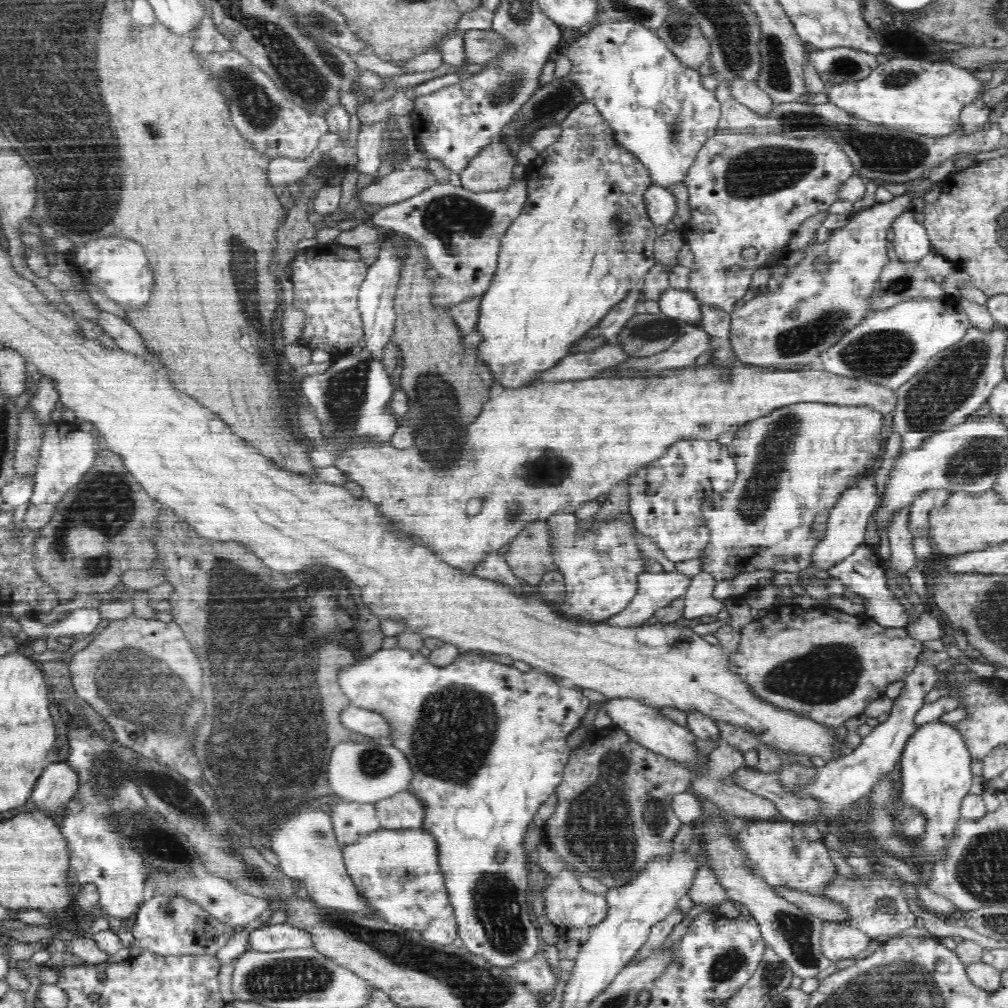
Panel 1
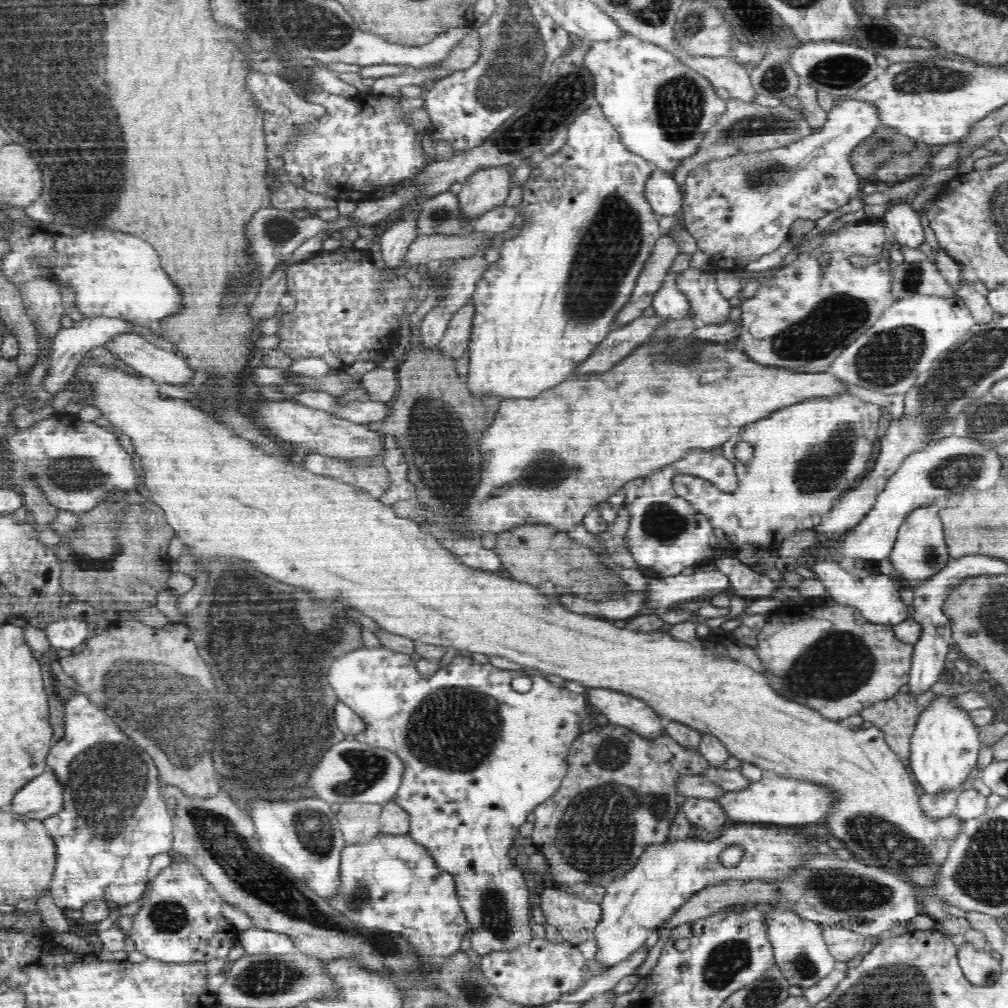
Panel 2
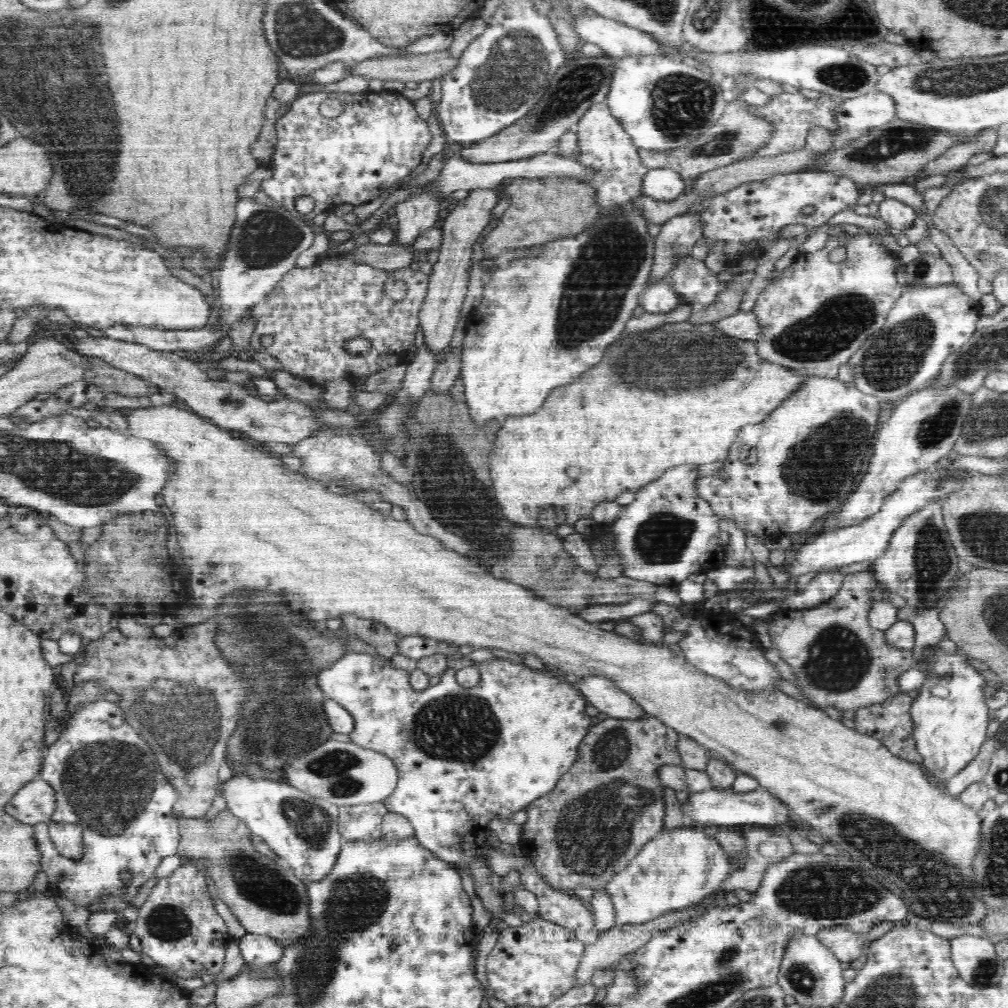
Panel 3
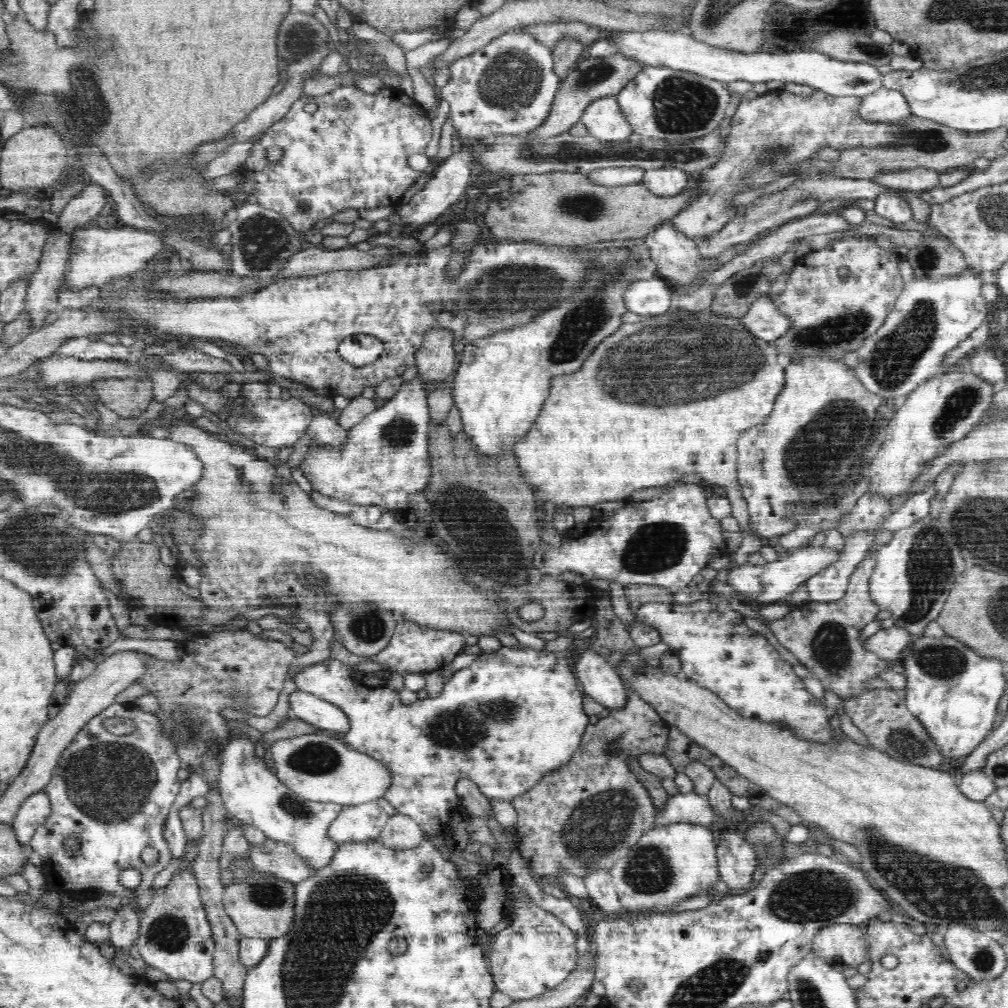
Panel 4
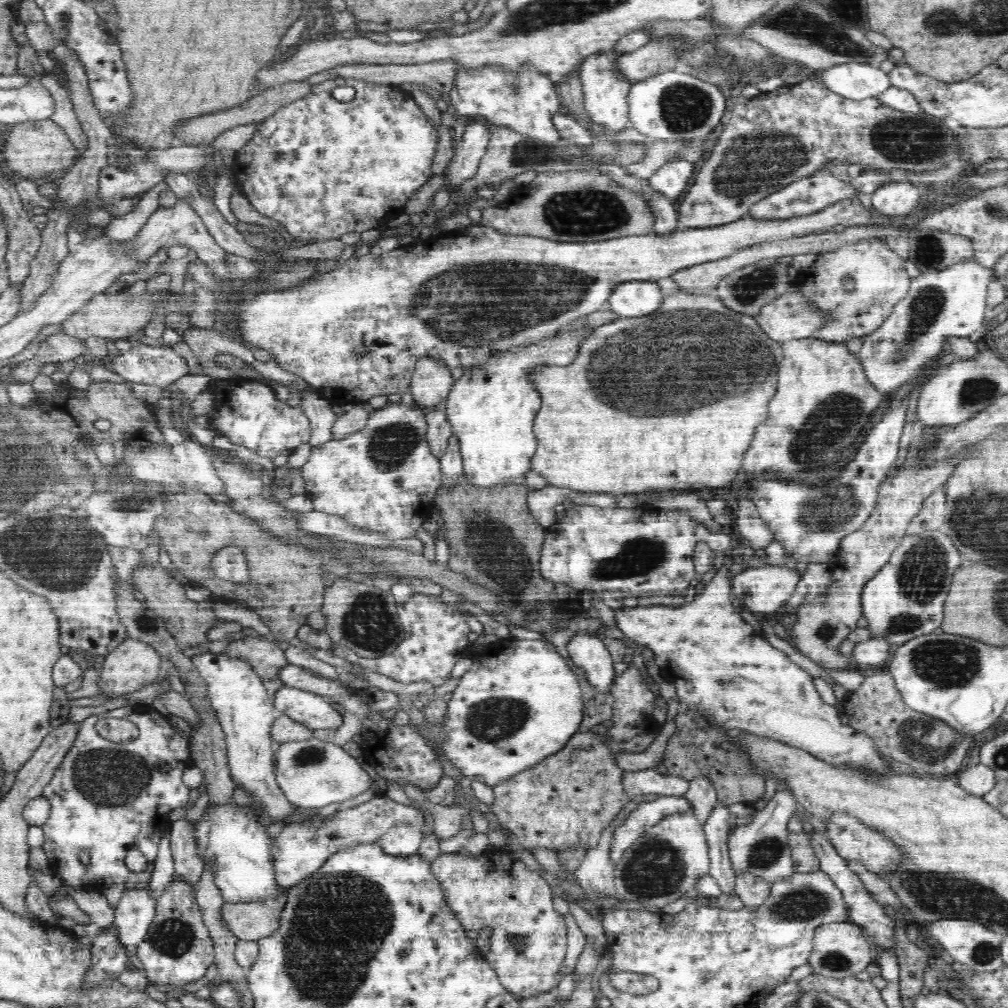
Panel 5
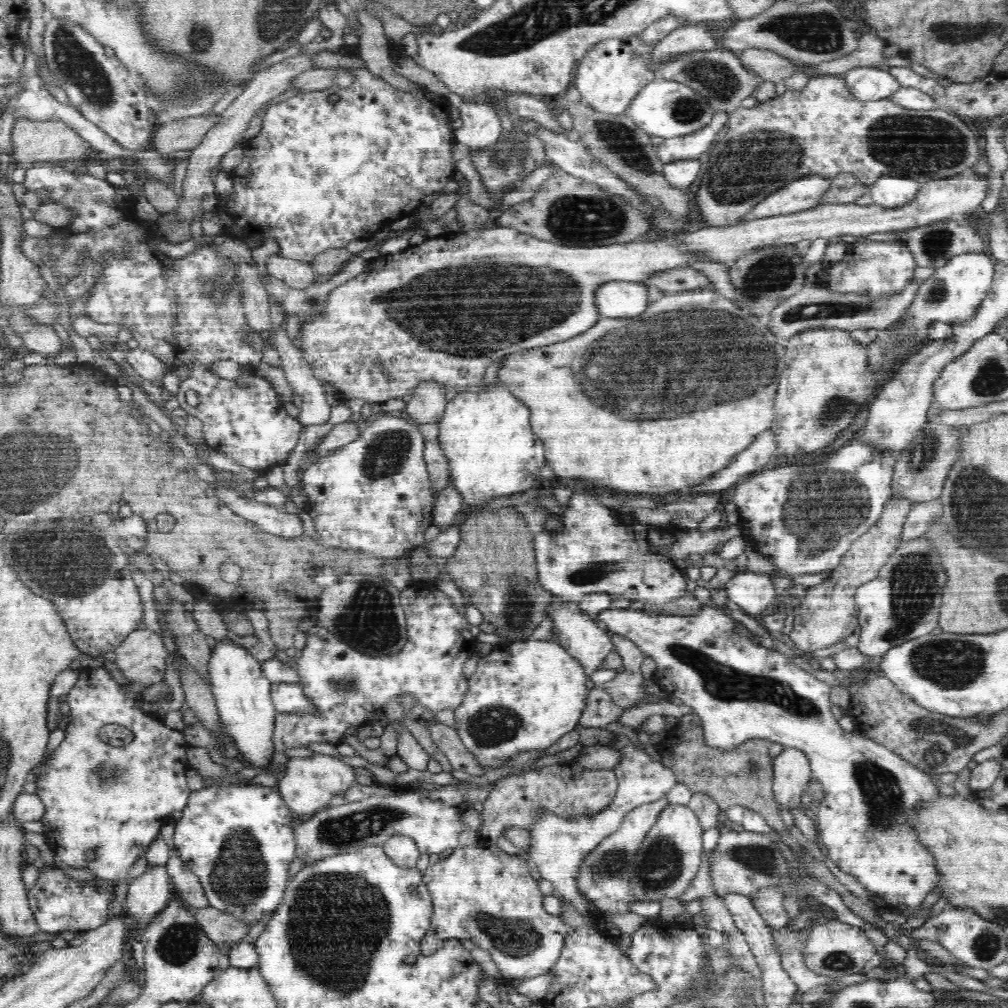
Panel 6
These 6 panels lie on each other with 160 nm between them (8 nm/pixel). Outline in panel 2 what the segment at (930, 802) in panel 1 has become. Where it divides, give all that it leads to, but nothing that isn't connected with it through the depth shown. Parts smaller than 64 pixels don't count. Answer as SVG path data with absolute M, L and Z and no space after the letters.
M936 695L920 713L910 737L909 766L924 795L938 795L962 788L978 764L981 749L978 731L972 717L968 717L970 713L956 707L952 701L954 698L954 695Z

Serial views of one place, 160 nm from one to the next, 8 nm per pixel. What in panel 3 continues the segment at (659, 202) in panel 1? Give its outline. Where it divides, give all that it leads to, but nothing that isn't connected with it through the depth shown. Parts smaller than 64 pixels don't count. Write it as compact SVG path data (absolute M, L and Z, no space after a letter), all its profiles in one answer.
M672 169L648 170L642 188L644 195L660 202L674 200L686 190L684 179Z

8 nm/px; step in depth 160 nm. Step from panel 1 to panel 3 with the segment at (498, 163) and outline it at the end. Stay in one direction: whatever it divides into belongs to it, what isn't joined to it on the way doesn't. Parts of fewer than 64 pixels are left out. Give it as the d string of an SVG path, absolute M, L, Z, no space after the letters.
M471 189L470 196L458 208L454 208L444 220L441 228L441 245L438 248L439 258L429 275L426 298L419 310L419 324L424 335L423 344L431 350L435 358L442 356L442 352L450 346L468 288L472 246L476 244L478 236L492 220L490 212L500 199L496 190Z

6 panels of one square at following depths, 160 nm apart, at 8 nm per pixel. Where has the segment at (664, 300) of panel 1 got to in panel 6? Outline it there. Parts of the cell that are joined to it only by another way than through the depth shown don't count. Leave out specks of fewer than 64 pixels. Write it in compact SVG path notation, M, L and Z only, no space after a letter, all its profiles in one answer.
M614 281L596 292L595 305L602 317L638 316L649 307L648 286L641 282Z

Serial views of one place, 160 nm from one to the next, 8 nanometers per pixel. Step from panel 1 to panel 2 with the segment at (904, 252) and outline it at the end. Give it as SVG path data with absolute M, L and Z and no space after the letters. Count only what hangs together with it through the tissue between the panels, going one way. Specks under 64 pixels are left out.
M896 204L883 215L885 234L895 239L896 246L920 248L925 242L920 217L910 205Z

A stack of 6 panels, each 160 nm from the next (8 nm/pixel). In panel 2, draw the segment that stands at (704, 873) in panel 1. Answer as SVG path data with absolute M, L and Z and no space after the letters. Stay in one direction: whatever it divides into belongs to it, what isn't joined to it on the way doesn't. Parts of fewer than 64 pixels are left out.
M730 880L721 882L720 885L704 888L697 894L694 894L683 906L680 906L680 908L674 912L670 920L662 922L655 930L659 932L662 928L673 929L688 922L693 923L703 917L713 916L718 912L727 910L731 906L765 904L766 902L776 902L776 899L778 899L778 889L776 889L774 884L770 884L764 880Z

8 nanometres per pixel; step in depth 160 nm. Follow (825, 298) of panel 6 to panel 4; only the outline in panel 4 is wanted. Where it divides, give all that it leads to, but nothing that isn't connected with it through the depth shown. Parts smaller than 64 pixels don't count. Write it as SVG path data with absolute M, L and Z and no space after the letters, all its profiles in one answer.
M770 297L758 298L752 303L750 310L740 318L740 321L752 335L769 343L778 340L789 329L786 316L775 310Z

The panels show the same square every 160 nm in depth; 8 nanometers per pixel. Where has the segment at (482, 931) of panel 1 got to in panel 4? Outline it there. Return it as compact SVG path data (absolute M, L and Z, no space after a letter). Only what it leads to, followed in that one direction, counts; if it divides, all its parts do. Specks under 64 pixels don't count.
M482 635L478 639L477 644L479 644L481 649L477 659L467 668L454 672L452 676L445 680L442 692L436 698L426 698L424 702L416 702L412 706L400 704L400 700L398 700L399 694L394 694L390 688L386 688L382 684L382 680L376 678L372 672L365 673L364 671L358 672L358 670L352 670L352 668L344 666L342 662L338 662L338 659L333 657L326 659L326 662L314 663L298 670L297 674L294 674L294 678L292 678L298 691L306 691L319 696L321 699L330 701L332 704L339 706L348 715L351 727L348 732L341 735L344 742L357 748L358 751L366 753L368 756L376 757L378 761L382 761L382 763L388 765L389 771L392 772L392 783L390 783L383 798L394 807L394 810L414 819L422 827L424 834L425 832L428 832L428 834L436 834L436 836L440 836L444 840L450 838L448 836L448 814L454 812L454 810L458 810L458 798L454 794L454 786L456 786L456 782L460 778L474 780L478 784L478 788L482 790L484 796L488 796L488 798L512 802L512 800L524 795L526 791L536 786L538 782L541 782L546 774L558 771L562 766L565 766L573 758L573 754L581 744L582 735L586 727L590 725L588 723L589 716L583 709L582 695L584 691L577 680L572 662L561 649L554 649L552 646L547 646L542 650L534 650L521 644L516 646L516 648L510 648L503 646L500 640L492 639L488 635Z

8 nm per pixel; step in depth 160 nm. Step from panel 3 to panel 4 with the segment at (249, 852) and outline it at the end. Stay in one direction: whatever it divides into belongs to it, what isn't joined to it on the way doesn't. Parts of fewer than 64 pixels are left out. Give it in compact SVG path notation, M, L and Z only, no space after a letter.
M246 869L242 873L242 880L224 889L223 906L228 917L233 921L242 937L263 939L268 942L284 936L294 922L294 890L297 886L293 882L270 877L269 873L257 869Z

